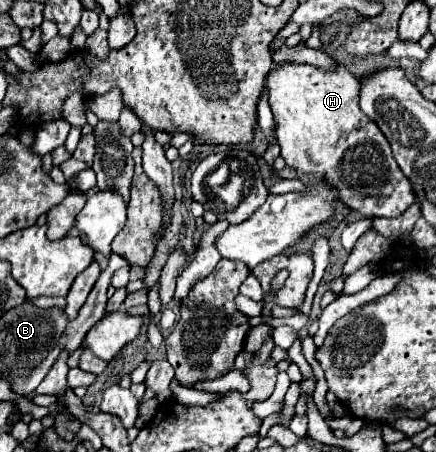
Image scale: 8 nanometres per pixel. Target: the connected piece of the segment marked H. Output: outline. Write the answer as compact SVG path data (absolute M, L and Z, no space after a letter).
M285 63L269 71L267 93L269 107L275 117L281 157L289 167L299 173L313 173L327 179L337 189L341 203L345 203L353 211L359 211L363 217L399 217L415 203L411 181L401 175L401 169L391 155L389 141L379 131L379 127L361 111L359 79L349 73L347 67L337 65L333 71L323 71L307 63Z

